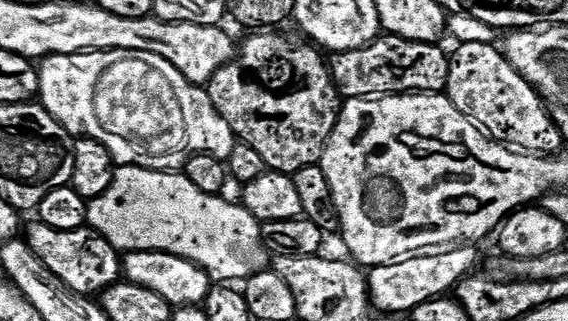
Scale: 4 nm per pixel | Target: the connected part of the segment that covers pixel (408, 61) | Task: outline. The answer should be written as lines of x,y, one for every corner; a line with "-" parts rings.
381,35
371,41
365,49
351,49
345,53
332,53
330,68
332,78
336,84
337,94
341,98
353,97
390,97
398,93
444,93
448,88
448,76
450,75
450,60
447,52
440,50
441,46
426,41
407,41
401,37

